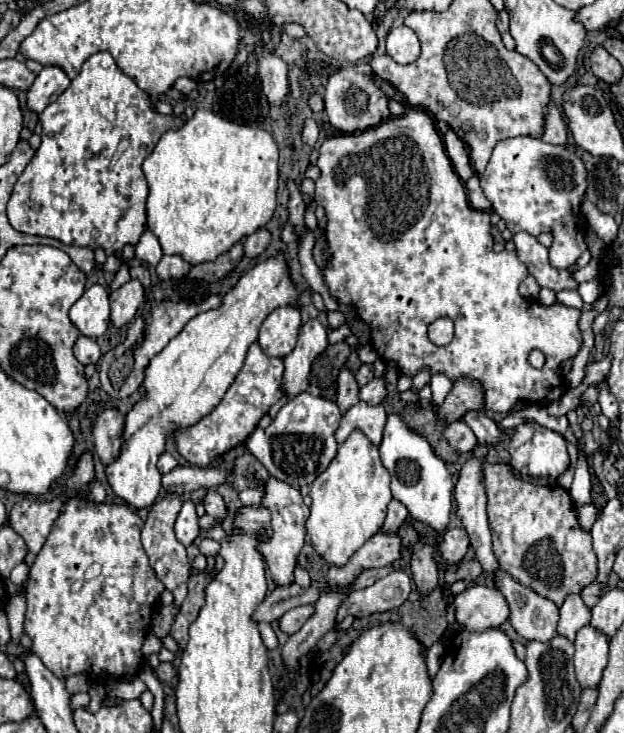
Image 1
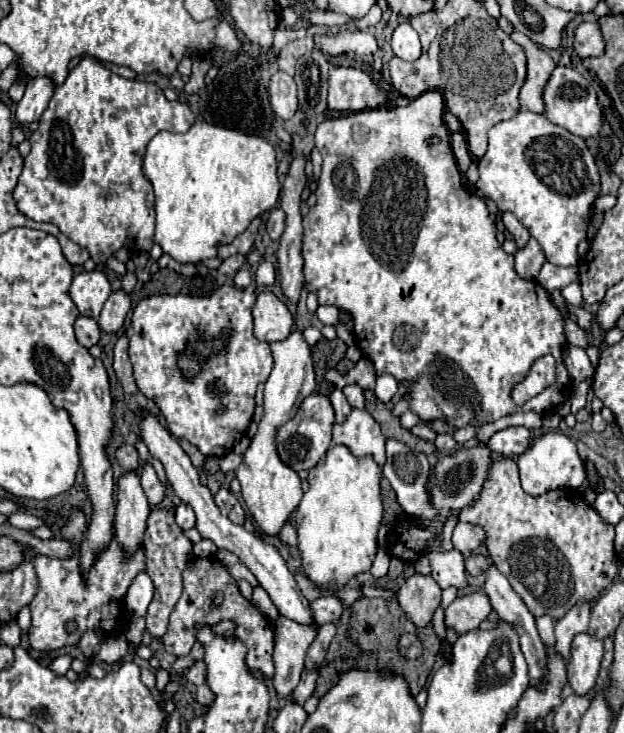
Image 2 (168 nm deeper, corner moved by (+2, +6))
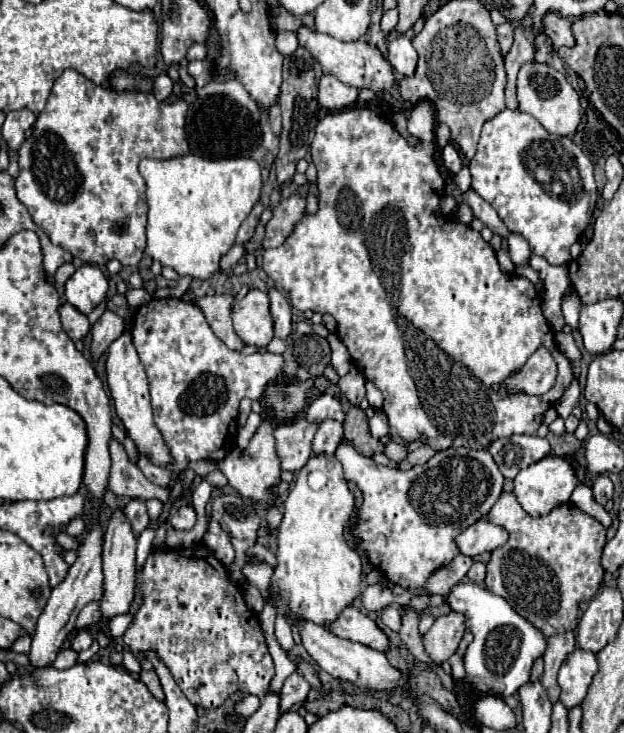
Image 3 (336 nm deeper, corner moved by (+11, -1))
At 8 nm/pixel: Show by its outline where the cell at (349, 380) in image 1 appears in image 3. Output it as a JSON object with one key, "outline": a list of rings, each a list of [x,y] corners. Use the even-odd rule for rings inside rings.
{"outline":[[[328,419],[318,425],[318,431],[312,441],[312,453],[314,455],[334,455],[336,447],[342,439],[342,423]]]}

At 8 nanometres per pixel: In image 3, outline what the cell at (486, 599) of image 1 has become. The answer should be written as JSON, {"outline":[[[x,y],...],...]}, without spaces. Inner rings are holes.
{"outline":[[[452,611],[448,615],[438,617],[430,631],[424,635],[424,649],[430,655],[430,659],[436,665],[448,661],[456,653],[464,631],[464,615]]]}

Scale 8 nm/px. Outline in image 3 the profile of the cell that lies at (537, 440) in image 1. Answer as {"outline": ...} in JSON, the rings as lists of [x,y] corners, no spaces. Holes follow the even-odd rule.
{"outline":[[[556,455],[544,457],[542,461],[530,465],[528,469],[520,471],[514,477],[514,493],[518,497],[518,503],[532,517],[544,517],[554,507],[568,503],[576,485],[578,485],[578,481],[576,481],[576,475],[572,471],[572,467],[562,457],[556,457]]]}

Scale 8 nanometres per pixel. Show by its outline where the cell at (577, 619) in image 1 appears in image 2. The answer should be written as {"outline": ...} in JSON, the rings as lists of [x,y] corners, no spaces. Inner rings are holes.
{"outline":[[[581,602],[581,604],[575,604],[563,618],[555,622],[555,636],[557,636],[555,648],[557,652],[561,652],[565,660],[569,660],[569,646],[573,636],[579,632],[587,632],[589,618],[591,618],[591,604]]]}

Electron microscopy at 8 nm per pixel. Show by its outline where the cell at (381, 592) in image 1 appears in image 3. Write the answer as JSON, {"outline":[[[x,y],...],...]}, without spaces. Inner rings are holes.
{"outline":[[[292,673],[280,691],[280,715],[290,711],[296,703],[304,703],[310,693],[308,681],[300,673]]]}

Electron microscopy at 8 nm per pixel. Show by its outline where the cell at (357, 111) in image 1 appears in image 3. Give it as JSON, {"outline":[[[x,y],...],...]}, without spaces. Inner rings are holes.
{"outline":[[[322,75],[318,83],[318,101],[328,109],[344,109],[352,105],[358,97],[358,89],[344,85],[334,75]]]}

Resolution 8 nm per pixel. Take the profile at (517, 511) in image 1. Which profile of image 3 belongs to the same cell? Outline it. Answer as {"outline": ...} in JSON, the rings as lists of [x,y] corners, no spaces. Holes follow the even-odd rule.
{"outline":[[[504,493],[488,513],[488,519],[508,529],[510,539],[492,551],[486,589],[508,599],[516,613],[536,623],[548,637],[574,631],[578,625],[578,605],[590,601],[600,589],[604,575],[600,555],[606,545],[606,527],[598,519],[584,515],[584,511],[572,503],[534,519],[520,507],[514,493]]]}

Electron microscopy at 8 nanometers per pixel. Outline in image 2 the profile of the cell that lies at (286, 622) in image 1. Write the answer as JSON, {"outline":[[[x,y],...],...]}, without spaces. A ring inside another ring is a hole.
{"outline":[[[325,596],[325,598],[317,598],[317,600],[309,602],[309,606],[311,606],[311,618],[317,624],[325,624],[325,622],[339,624],[339,618],[343,614],[341,600],[333,598],[333,596]]]}

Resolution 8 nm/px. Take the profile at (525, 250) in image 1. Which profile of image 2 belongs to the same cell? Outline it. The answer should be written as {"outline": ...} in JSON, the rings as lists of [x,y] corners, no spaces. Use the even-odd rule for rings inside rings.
{"outline":[[[505,212],[505,214],[503,214],[503,224],[505,224],[505,228],[511,232],[511,236],[515,238],[517,248],[525,248],[527,242],[529,242],[529,238],[531,238],[529,230],[527,230],[511,212]]]}

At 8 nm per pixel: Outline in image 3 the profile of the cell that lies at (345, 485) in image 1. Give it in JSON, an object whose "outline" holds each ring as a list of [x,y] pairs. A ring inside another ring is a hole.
{"outline":[[[312,455],[298,471],[294,489],[290,489],[284,501],[276,549],[278,565],[272,573],[274,593],[290,607],[296,619],[330,627],[330,623],[360,595],[362,561],[356,545],[352,545],[350,539],[346,541],[352,515],[354,495],[342,475],[340,461],[334,455]]]}

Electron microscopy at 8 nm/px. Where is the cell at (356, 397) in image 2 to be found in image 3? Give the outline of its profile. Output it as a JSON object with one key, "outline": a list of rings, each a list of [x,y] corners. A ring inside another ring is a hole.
{"outline":[[[320,395],[318,399],[314,399],[306,411],[306,419],[310,423],[322,423],[326,419],[336,419],[336,421],[344,421],[344,411],[340,407],[340,401],[334,399],[332,395]]]}

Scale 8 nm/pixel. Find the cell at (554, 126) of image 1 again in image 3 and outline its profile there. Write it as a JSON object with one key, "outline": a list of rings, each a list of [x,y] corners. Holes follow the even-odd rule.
{"outline":[[[514,27],[514,45],[504,57],[504,67],[506,67],[506,107],[508,109],[518,109],[518,99],[516,99],[516,71],[520,69],[520,63],[530,63],[534,61],[534,45],[532,41],[524,35],[520,27]]]}

